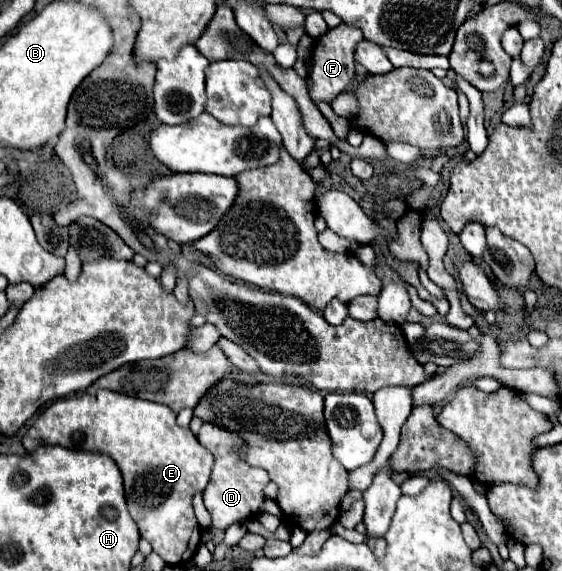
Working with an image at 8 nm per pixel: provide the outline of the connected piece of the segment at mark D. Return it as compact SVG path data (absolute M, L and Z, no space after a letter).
M204 423L198 431L198 441L214 455L212 475L208 487L204 489L204 505L212 515L210 529L228 529L234 523L256 519L262 511L264 487L270 483L270 477L264 469L246 465L246 461L242 461L242 437L238 437L238 433L230 433L228 429L220 429L220 425Z

